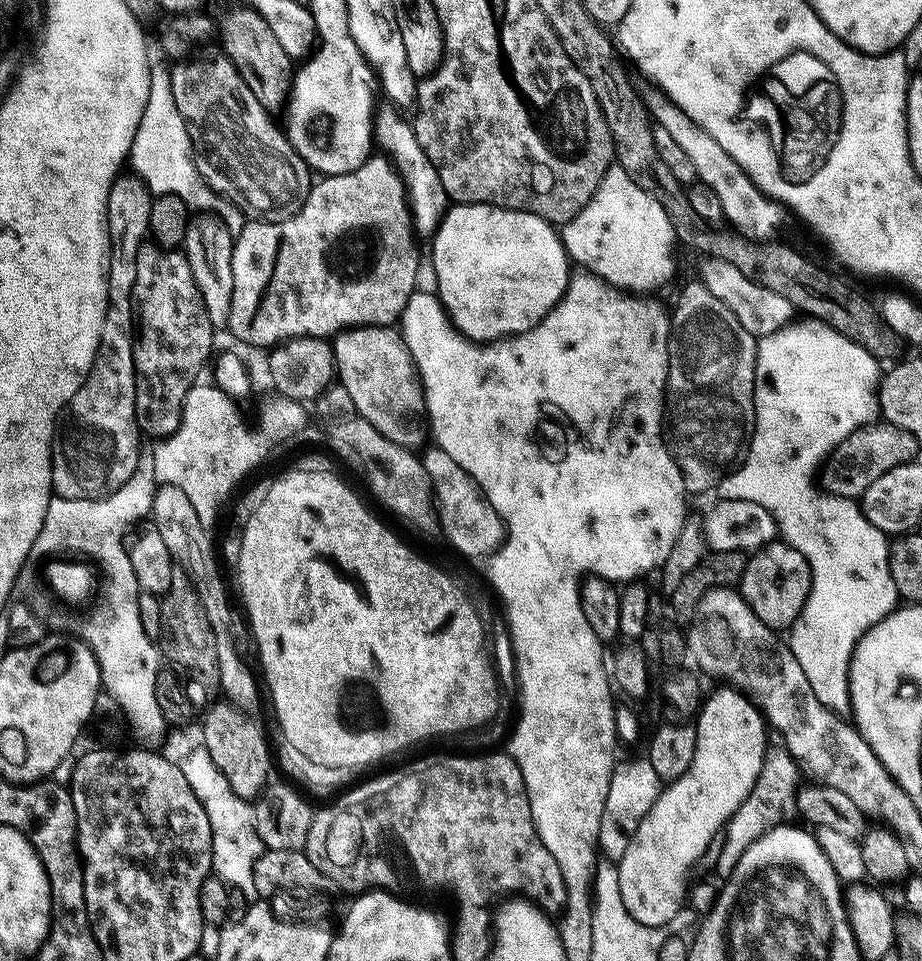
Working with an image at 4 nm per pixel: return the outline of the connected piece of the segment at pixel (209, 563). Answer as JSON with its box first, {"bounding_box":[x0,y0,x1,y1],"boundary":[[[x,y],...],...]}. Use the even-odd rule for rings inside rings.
{"bounding_box":[150,485,238,664],"boundary":[[[161,485],[154,495],[154,502],[150,513],[153,525],[162,536],[167,552],[171,554],[173,563],[183,569],[194,586],[203,610],[212,608],[212,616],[216,616],[216,624],[211,624],[214,630],[215,649],[218,650],[218,660],[224,660],[224,664],[236,664],[238,660],[232,660],[232,656],[238,652],[232,636],[232,614],[228,602],[228,594],[224,582],[216,568],[216,554],[212,552],[210,540],[200,520],[201,513],[192,504],[192,500],[182,490],[172,485]]]}

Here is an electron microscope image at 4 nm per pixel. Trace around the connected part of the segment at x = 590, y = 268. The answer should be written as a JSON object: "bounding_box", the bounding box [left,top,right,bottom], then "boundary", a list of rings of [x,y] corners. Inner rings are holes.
{"bounding_box":[559,166,678,294],"boundary":[[[619,166],[606,170],[600,189],[569,224],[559,229],[559,234],[569,261],[573,265],[580,264],[576,266],[597,280],[604,281],[613,290],[623,290],[628,294],[652,294],[655,288],[670,283],[676,272],[676,260],[672,255],[678,249],[678,241],[670,226],[670,218],[666,218],[666,210],[662,210],[660,203],[646,194],[646,190],[642,190],[642,186],[638,186],[634,178],[630,178],[630,174],[626,174],[626,170]]]}

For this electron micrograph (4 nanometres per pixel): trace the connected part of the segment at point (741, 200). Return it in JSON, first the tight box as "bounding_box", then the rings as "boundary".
{"bounding_box":[652,104,786,242],"boundary":[[[666,104],[664,108],[654,108],[652,112],[653,119],[659,127],[669,131],[670,138],[682,146],[686,156],[690,158],[690,163],[696,171],[697,181],[703,187],[714,190],[718,194],[718,202],[722,202],[725,221],[730,225],[733,224],[735,231],[741,236],[747,236],[748,239],[757,242],[768,242],[773,239],[772,228],[776,228],[784,220],[786,215],[785,209],[771,196],[767,196],[757,184],[706,134],[694,121],[689,119],[684,112],[681,112],[676,105]]]}

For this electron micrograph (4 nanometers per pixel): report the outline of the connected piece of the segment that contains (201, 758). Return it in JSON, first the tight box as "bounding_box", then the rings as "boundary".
{"bounding_box":[179,746,262,899],"boundary":[[[196,746],[185,754],[184,760],[179,761],[182,774],[186,774],[186,782],[190,782],[190,790],[202,802],[202,810],[206,810],[206,818],[210,818],[212,831],[212,869],[215,875],[220,876],[228,884],[233,885],[245,899],[255,897],[253,866],[262,851],[260,832],[252,829],[254,816],[248,813],[249,801],[244,800],[226,782],[222,770],[214,766],[214,758],[204,747]]]}

